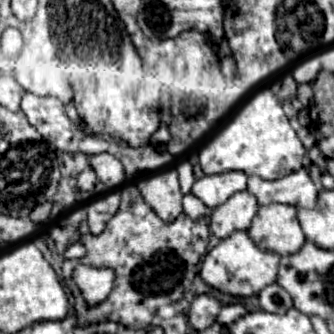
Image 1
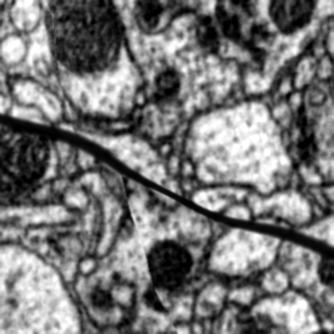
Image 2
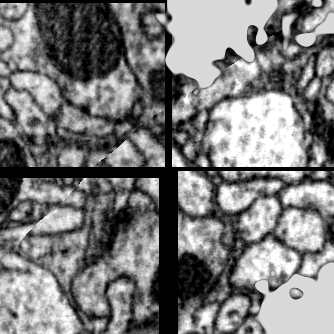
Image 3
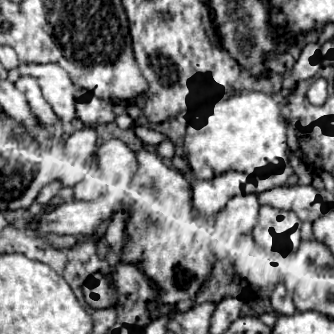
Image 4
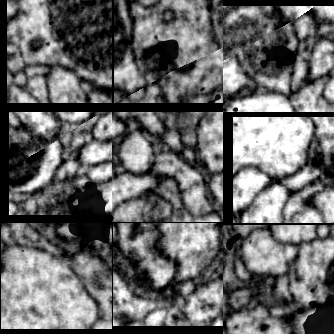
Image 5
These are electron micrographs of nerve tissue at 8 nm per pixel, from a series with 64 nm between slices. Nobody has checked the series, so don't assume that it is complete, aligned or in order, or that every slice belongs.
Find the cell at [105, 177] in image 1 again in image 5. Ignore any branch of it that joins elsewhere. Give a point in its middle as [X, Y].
[137, 155]

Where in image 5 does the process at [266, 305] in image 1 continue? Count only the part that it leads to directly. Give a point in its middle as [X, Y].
[281, 283]

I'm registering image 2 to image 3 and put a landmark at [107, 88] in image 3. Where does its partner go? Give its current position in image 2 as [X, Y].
[108, 83]

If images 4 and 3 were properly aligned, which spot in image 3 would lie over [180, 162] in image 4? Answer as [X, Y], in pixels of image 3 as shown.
[199, 157]

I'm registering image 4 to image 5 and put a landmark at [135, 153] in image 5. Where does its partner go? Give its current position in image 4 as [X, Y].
[121, 158]

